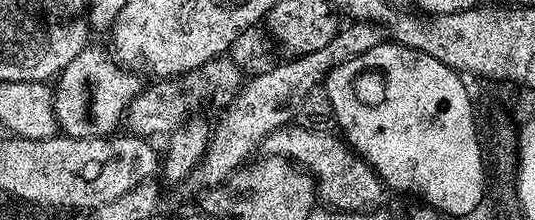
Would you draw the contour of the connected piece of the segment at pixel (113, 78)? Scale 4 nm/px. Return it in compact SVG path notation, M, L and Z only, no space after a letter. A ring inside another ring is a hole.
M88 45L83 51L76 53L76 57L72 57L72 61L68 61L68 65L63 69L62 74L57 76L56 82L53 84L54 112L58 118L61 134L69 138L101 139L115 134L123 126L126 111L130 108L130 102L142 92L143 80L138 80L134 76L137 74L133 70L115 62L111 52L105 46L103 47Z

